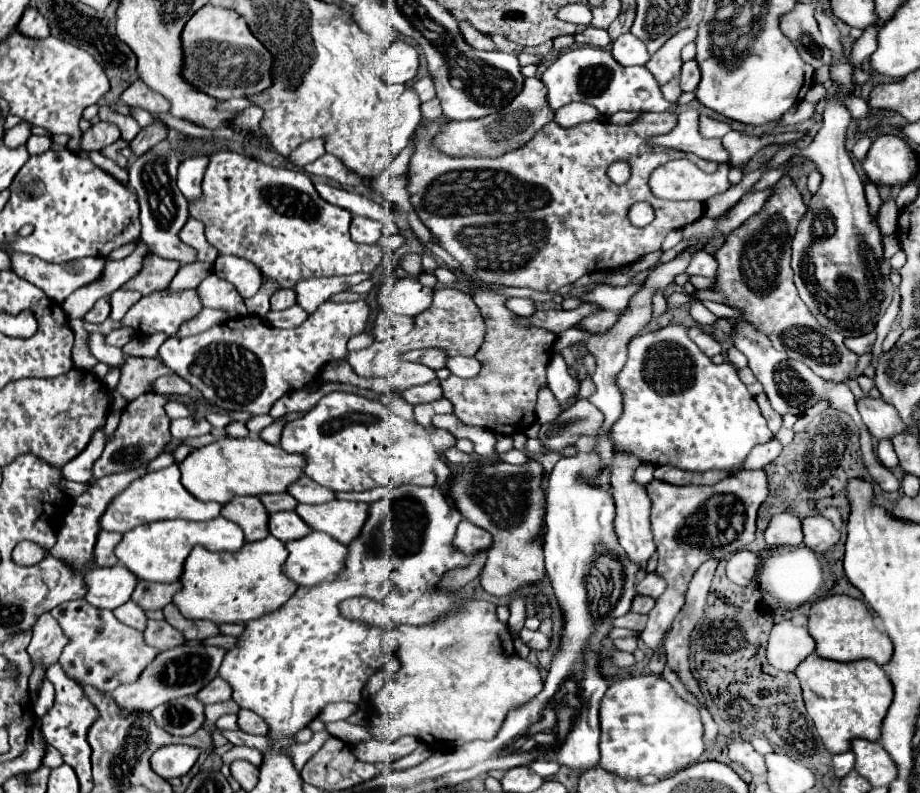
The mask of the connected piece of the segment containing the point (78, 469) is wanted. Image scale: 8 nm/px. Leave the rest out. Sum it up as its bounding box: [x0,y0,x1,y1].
[63,427,107,483]

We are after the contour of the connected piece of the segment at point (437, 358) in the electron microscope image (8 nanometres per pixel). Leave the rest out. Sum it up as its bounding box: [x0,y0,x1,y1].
[401,349,447,371]

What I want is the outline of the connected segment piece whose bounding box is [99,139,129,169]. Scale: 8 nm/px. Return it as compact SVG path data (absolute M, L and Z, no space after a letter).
M117 139L115 143L103 147L99 153L101 153L103 157L107 157L107 159L113 159L119 167L127 169L127 159L121 155L121 149L125 149L125 147L129 147L129 141L125 141L125 139Z

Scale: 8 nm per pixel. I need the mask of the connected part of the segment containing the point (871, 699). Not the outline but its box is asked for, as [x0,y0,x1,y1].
[795,653,893,753]

